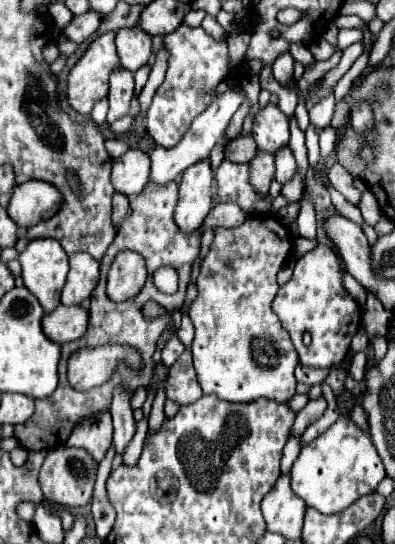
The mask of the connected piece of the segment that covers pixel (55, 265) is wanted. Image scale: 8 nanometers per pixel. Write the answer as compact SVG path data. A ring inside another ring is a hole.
M34 239L18 257L24 287L40 301L44 313L60 305L60 293L68 275L68 255L54 239Z

